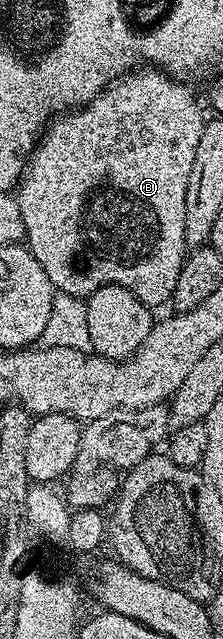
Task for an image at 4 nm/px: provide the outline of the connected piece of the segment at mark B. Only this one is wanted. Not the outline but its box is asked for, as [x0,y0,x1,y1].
[16,66,204,306]

